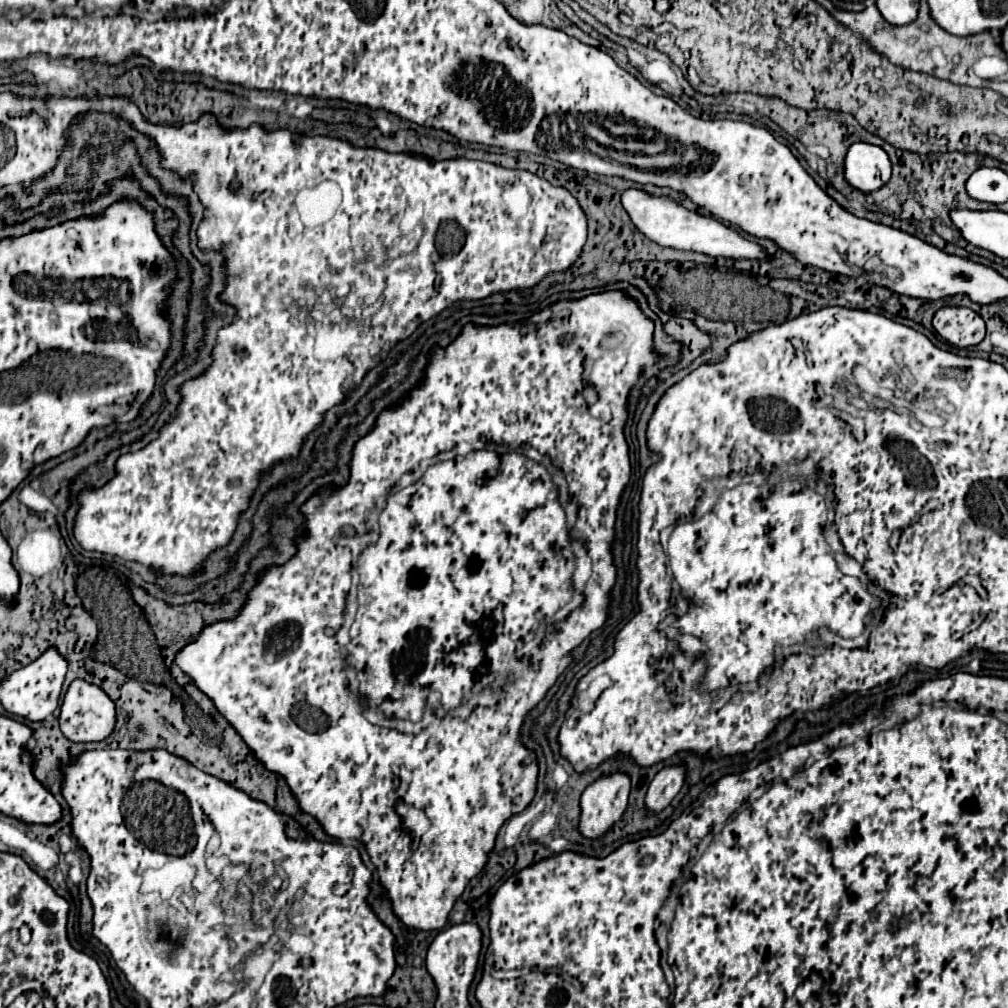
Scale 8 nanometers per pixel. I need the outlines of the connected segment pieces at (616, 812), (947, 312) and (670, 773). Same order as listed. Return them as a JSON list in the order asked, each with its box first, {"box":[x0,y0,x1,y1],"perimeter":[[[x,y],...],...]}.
[{"box":[580,772,630,838],"perimeter":[[[612,772],[592,782],[580,800],[580,832],[586,838],[602,836],[620,814],[626,810],[630,794],[630,776],[624,772]]]},{"box":[932,306,986,348],"perimeter":[[[942,306],[932,320],[934,330],[956,348],[970,348],[984,340],[986,324],[982,316],[970,308]]]},{"box":[646,762,686,812],"perimeter":[[[680,762],[674,766],[664,766],[654,776],[646,794],[648,812],[660,812],[670,804],[670,800],[678,794],[678,790],[684,784],[684,774],[686,774],[686,762]]]}]

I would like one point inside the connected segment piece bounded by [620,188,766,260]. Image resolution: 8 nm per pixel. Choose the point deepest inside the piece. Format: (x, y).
(663, 220)

